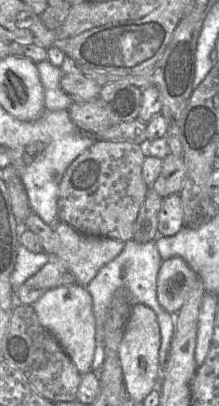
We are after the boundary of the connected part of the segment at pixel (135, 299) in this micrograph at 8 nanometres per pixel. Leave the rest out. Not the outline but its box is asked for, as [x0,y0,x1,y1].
[86,240,175,372]

